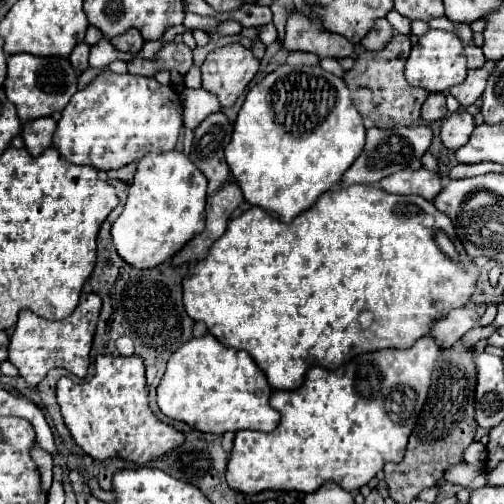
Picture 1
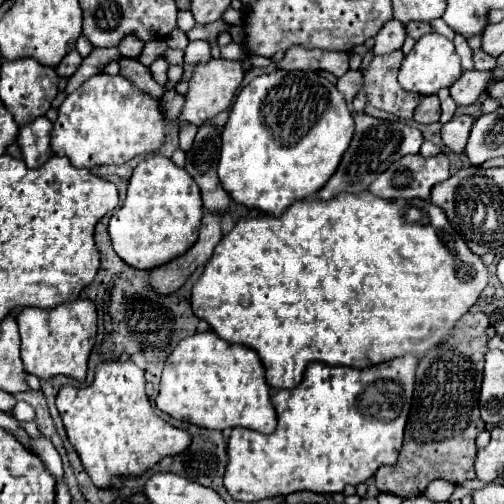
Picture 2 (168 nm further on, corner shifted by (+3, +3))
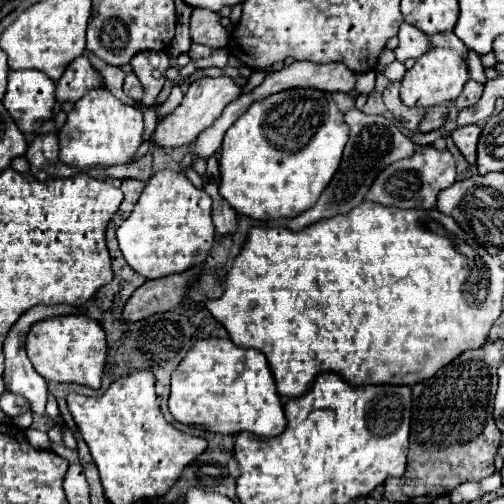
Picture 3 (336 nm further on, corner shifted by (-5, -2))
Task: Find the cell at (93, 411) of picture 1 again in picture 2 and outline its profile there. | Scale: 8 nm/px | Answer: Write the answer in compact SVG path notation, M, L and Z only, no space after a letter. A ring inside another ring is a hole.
M132 360L100 362L94 382L86 388L64 386L56 396L66 434L88 476L98 488L108 488L112 476L138 476L160 458L180 454L190 444L186 430L174 428L152 410L144 392L144 370Z

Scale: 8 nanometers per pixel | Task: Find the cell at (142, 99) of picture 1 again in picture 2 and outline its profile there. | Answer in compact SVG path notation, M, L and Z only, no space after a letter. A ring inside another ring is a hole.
M100 72L66 96L50 144L56 156L66 156L76 168L92 170L102 164L124 164L140 154L156 154L166 140L164 126L158 98L140 92L126 76Z

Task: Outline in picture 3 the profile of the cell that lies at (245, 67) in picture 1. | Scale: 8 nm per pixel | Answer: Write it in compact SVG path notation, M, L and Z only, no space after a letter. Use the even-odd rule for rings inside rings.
M206 77L206 79L194 81L188 87L188 91L184 93L182 103L156 125L150 141L158 147L164 147L164 149L174 149L174 147L182 147L182 145L192 143L198 137L198 133L208 129L214 123L214 119L220 117L224 107L230 101L234 101L238 95L240 95L240 87L230 77L216 77L216 79Z

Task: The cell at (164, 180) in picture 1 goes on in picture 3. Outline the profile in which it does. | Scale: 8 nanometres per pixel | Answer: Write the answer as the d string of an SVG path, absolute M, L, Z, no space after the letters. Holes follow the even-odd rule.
M158 171L148 179L134 211L116 231L124 259L146 279L160 279L202 265L216 237L210 207L210 197L202 189L196 189L184 173Z

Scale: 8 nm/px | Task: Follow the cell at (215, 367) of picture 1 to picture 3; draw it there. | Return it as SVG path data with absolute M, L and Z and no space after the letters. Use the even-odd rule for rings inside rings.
M208 337L196 341L172 373L168 407L176 421L200 425L214 433L234 435L250 431L258 437L276 437L286 429L282 401L264 353L238 347L230 339Z

